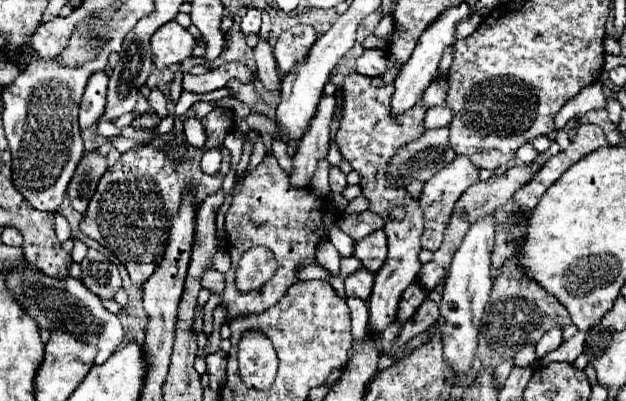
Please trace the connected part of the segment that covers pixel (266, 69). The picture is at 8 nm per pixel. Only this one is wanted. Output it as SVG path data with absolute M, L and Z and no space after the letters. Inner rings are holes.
M259 38L257 46L253 48L255 60L257 60L257 74L267 90L279 90L279 76L275 70L275 58L273 48L269 44L269 38Z

